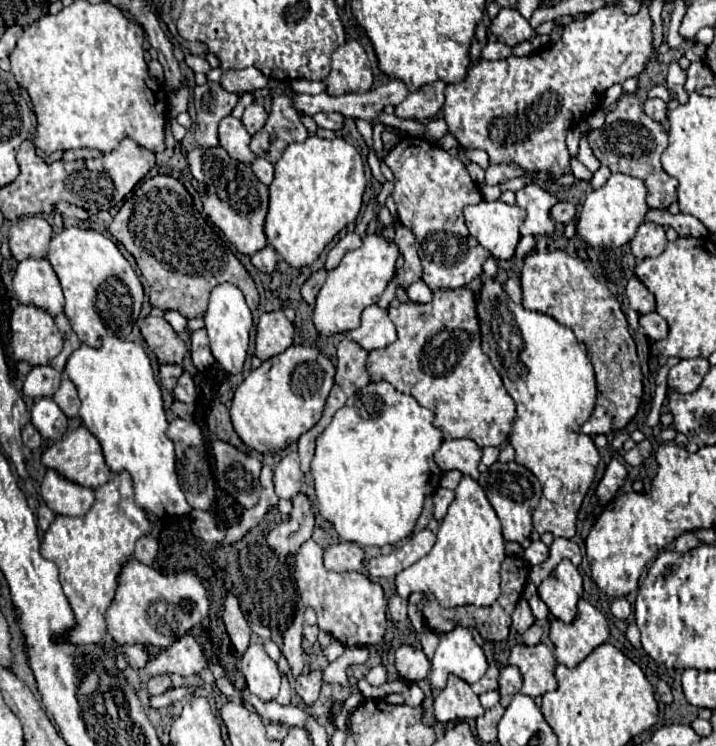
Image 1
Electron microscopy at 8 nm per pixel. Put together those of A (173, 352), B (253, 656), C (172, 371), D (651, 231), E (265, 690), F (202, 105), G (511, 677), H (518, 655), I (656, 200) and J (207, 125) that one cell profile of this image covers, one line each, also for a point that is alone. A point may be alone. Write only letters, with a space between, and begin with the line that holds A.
A
B E
C
D
F J
G
H
I

